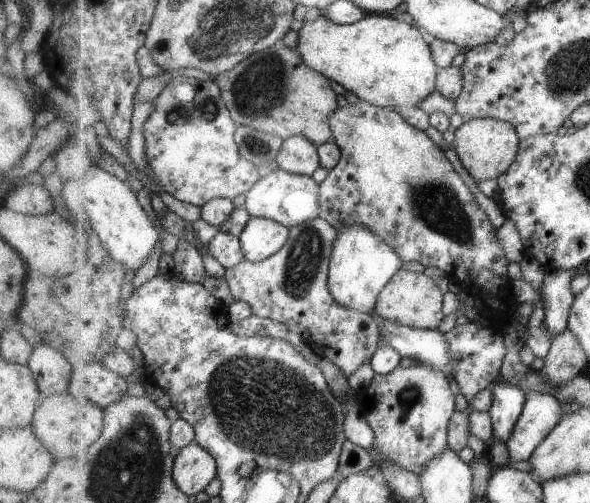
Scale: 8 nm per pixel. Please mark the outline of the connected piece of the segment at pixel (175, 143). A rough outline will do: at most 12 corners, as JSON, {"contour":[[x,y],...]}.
{"contour":[[175,74],[144,124],[158,185],[202,207],[261,178],[214,78]]}

